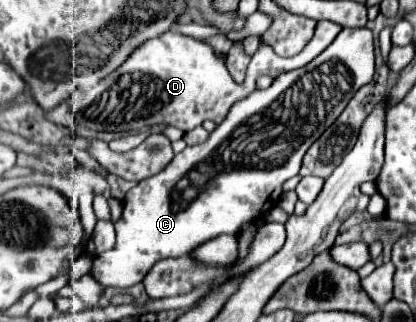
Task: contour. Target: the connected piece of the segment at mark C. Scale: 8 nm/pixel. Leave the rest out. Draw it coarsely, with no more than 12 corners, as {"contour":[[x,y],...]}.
{"contour":[[373,34],[239,100],[123,200],[93,260],[129,288],[239,234],[371,82]]}

